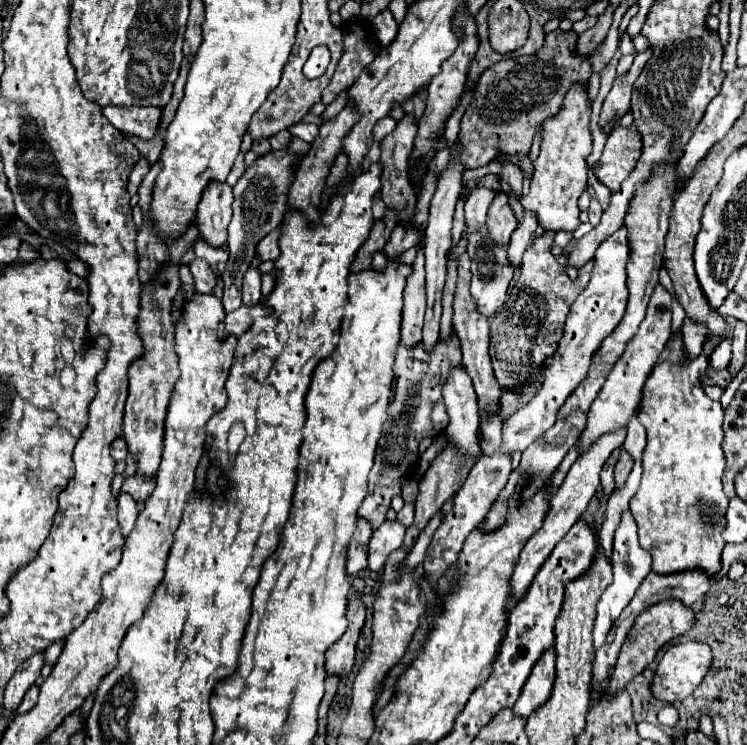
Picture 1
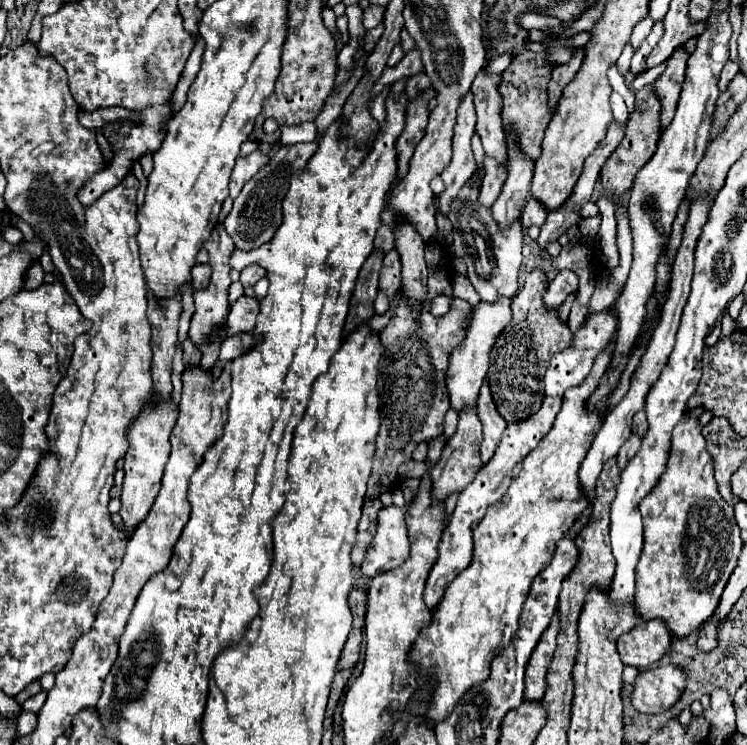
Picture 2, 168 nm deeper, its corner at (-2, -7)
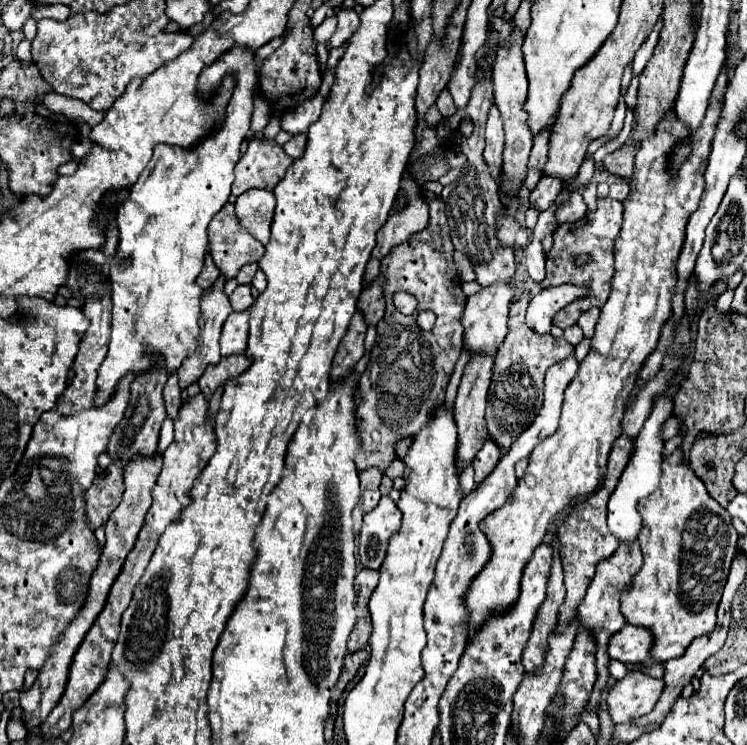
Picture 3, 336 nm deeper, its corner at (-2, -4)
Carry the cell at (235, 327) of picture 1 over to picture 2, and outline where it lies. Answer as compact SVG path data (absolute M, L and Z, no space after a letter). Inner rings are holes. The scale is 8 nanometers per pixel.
M231 336L231 338L225 338L223 344L221 344L221 352L219 352L219 358L217 358L217 364L225 366L227 362L239 358L239 354L243 354L243 344L241 344L241 336Z

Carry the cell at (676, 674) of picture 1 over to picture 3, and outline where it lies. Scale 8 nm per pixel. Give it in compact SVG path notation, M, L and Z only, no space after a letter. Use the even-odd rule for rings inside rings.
M631 671L617 681L607 697L609 713L615 723L627 723L647 715L657 705L665 689L663 679L655 679L643 671Z

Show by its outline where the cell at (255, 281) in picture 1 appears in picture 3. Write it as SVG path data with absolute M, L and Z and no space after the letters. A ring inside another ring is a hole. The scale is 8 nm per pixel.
M233 311L221 331L221 355L243 353L247 347L247 323L251 319L251 311Z

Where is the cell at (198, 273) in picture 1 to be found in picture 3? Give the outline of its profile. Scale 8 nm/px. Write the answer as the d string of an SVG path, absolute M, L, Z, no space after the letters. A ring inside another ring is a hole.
M207 253L207 255L205 255L205 265L203 265L203 271L199 273L197 283L199 283L199 287L201 287L201 289L209 289L217 277L219 277L219 269L217 269L217 265L213 263L211 255Z

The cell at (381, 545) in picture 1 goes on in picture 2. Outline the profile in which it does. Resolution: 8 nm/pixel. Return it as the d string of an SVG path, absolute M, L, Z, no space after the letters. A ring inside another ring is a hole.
M397 506L381 508L377 514L377 532L373 542L367 548L365 560L361 564L361 572L369 578L397 568L405 562L409 554L409 538L405 524L405 510Z

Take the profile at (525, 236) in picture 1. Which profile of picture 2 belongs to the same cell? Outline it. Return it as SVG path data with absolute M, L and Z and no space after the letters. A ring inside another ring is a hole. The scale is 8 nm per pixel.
M533 198L527 202L527 206L523 208L523 216L521 216L521 224L527 228L531 224L537 224L541 226L547 218L547 210L543 210L541 202L535 202Z

